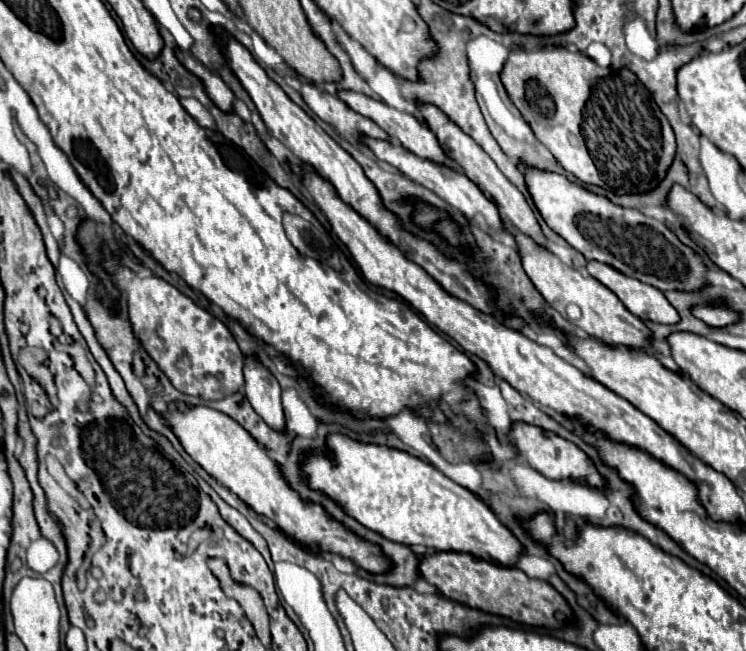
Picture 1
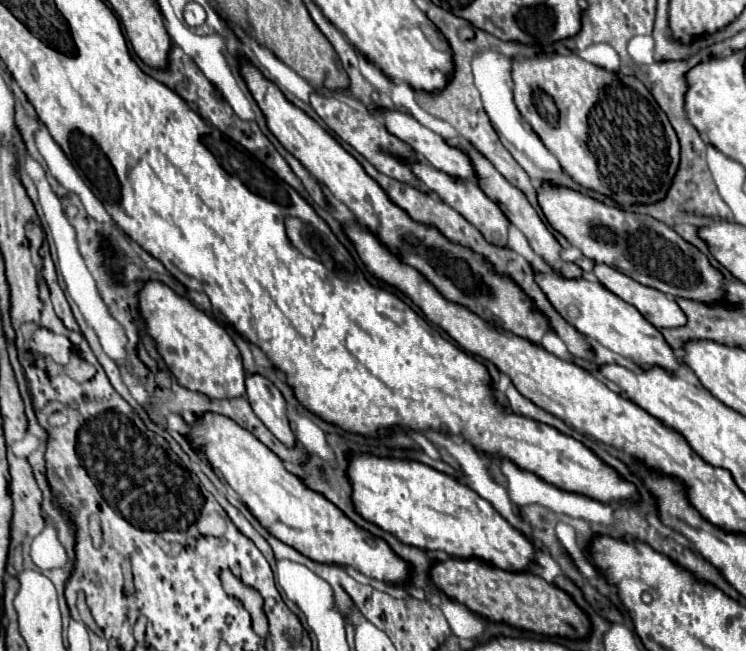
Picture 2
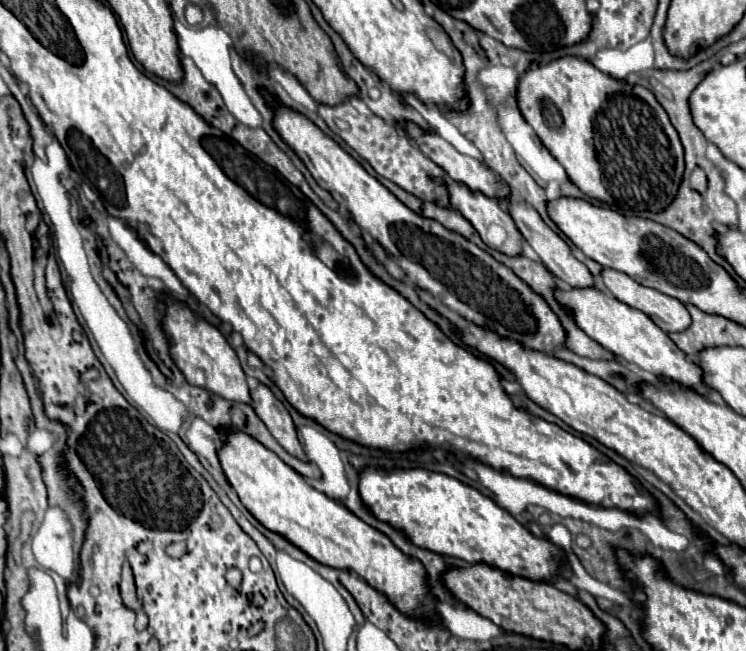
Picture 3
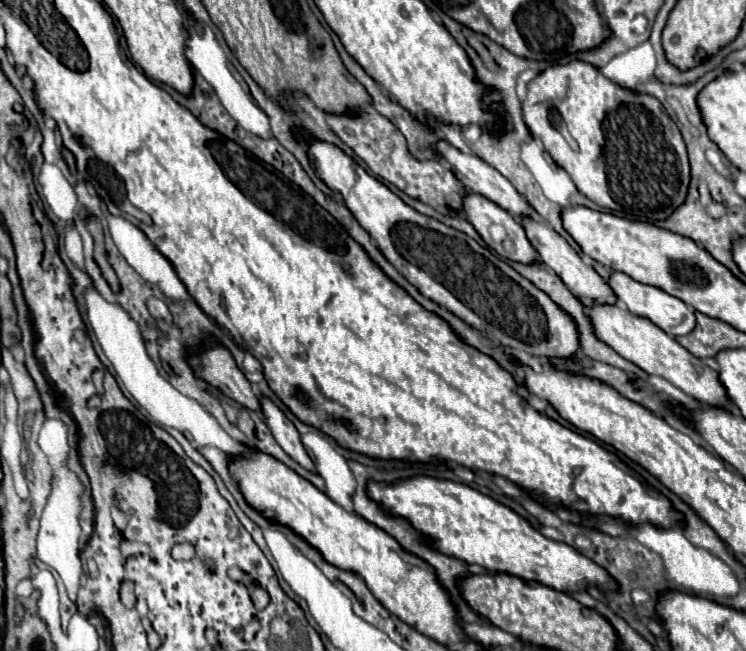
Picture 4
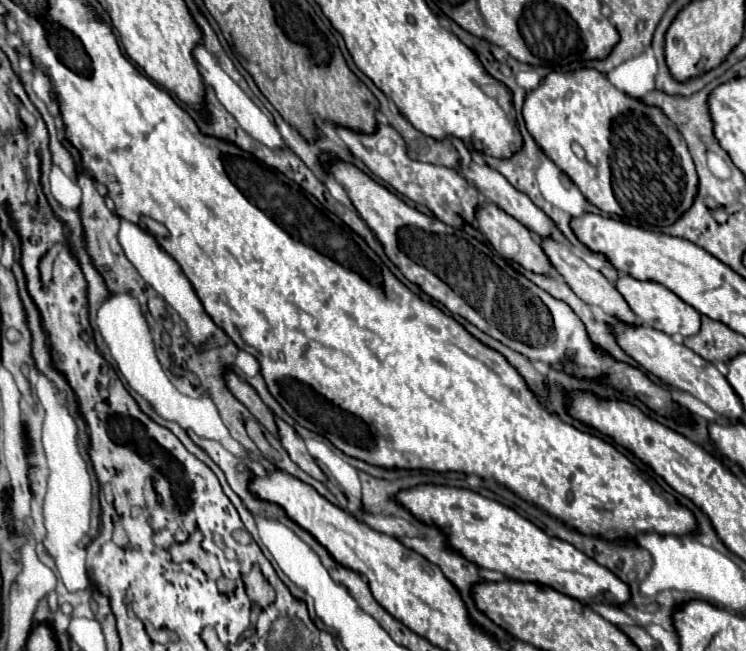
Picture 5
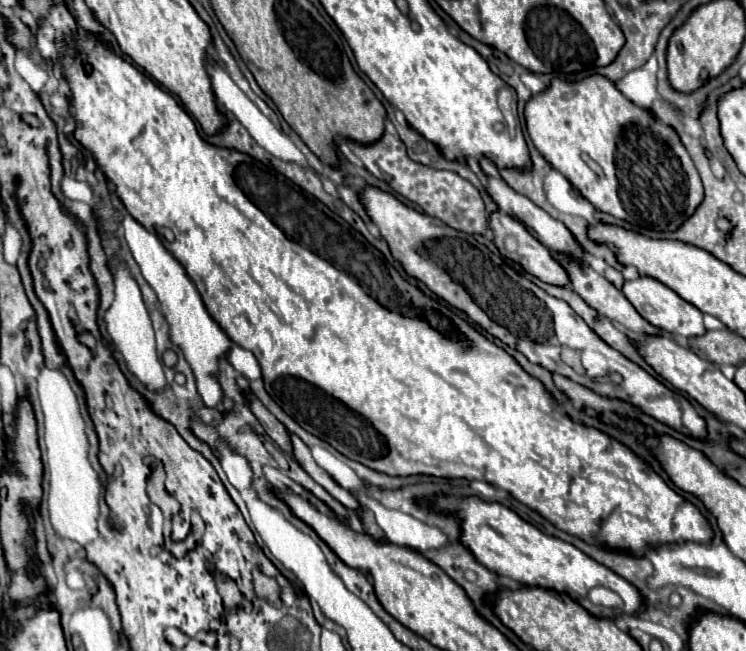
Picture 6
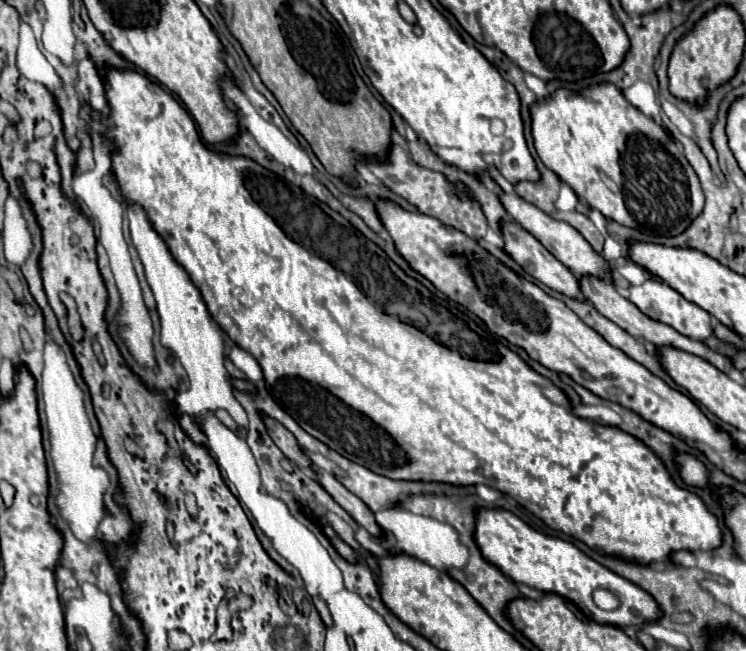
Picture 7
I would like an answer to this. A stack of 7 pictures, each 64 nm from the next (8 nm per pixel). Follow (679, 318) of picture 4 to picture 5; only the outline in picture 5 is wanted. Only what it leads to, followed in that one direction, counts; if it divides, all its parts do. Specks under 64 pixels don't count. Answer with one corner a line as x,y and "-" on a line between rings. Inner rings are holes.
620,274
616,280
616,290
624,296
624,300
628,302
630,310
636,314
640,324
652,326
656,330
662,330
670,336
674,334
682,334
682,336
692,336
700,330
700,314
688,306
684,300
680,300
674,292
670,292
668,288
656,284
656,282
642,282
642,280
634,280
632,276
624,276

